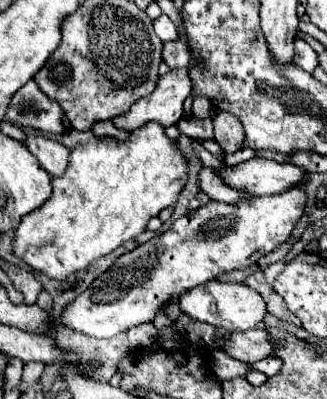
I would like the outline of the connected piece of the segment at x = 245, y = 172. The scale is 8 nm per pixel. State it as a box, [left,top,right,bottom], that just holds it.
[214,158,306,196]

